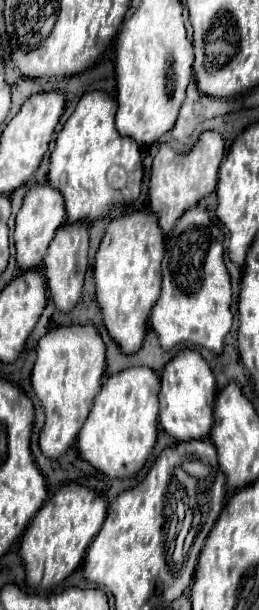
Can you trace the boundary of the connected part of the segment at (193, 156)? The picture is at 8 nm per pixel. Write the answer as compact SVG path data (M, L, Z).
M206 131L200 135L200 141L190 153L176 153L168 145L160 145L158 155L154 157L152 177L150 177L150 209L158 215L160 229L164 235L170 235L176 221L192 207L200 203L200 199L208 197L216 191L218 185L218 169L226 155L226 145L220 133Z

